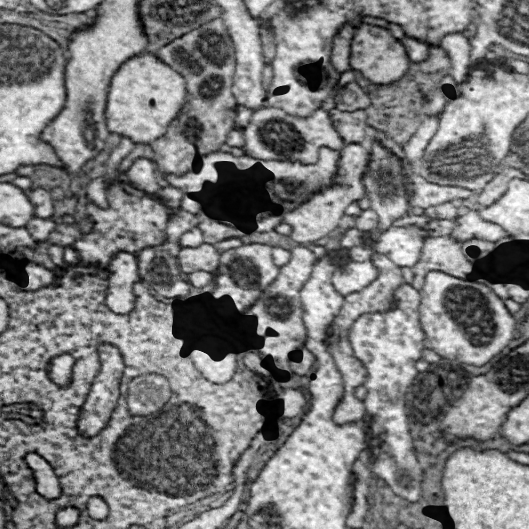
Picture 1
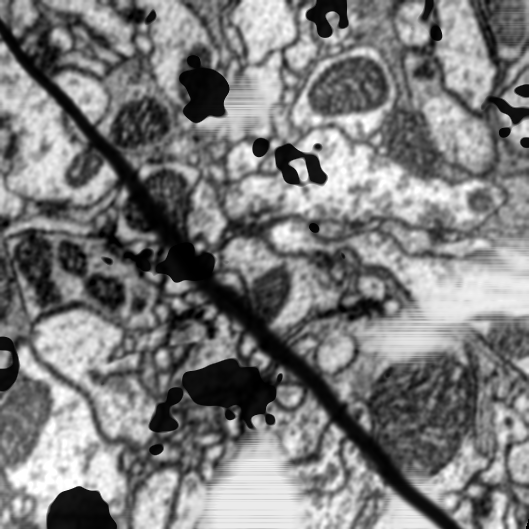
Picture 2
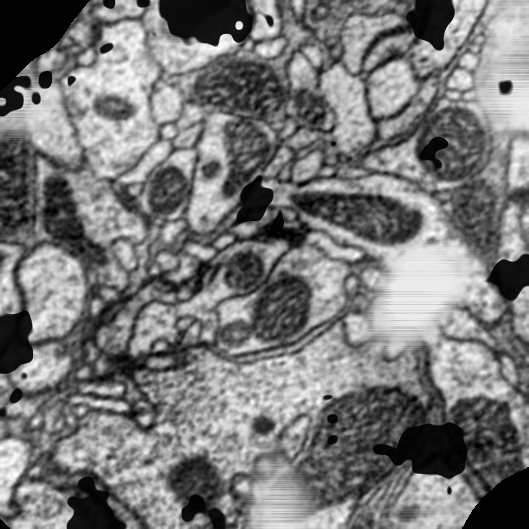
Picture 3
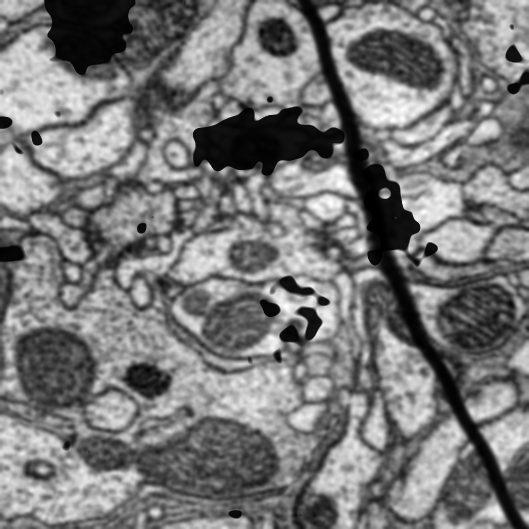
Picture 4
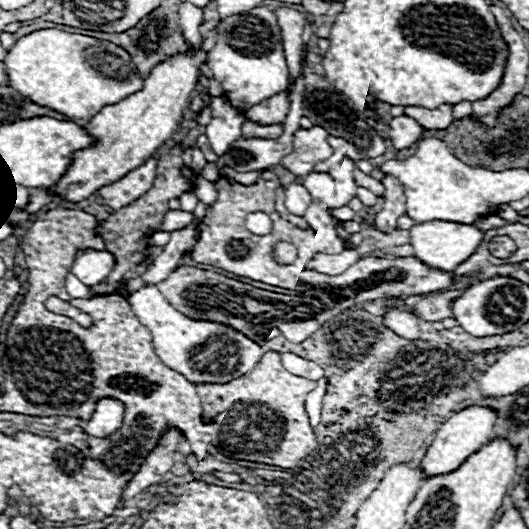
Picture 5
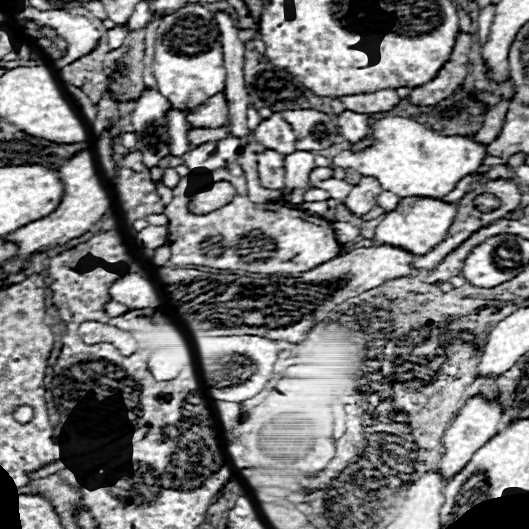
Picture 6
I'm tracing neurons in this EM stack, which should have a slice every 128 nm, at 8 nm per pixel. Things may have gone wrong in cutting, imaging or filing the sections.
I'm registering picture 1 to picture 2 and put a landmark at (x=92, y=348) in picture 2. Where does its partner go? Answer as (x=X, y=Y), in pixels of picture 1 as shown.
(x=127, y=126)

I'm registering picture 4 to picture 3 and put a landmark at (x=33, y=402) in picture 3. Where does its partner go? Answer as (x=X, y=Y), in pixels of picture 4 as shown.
(x=6, y=195)

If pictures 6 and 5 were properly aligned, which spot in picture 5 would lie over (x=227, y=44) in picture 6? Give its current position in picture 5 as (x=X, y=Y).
(x=288, y=51)

